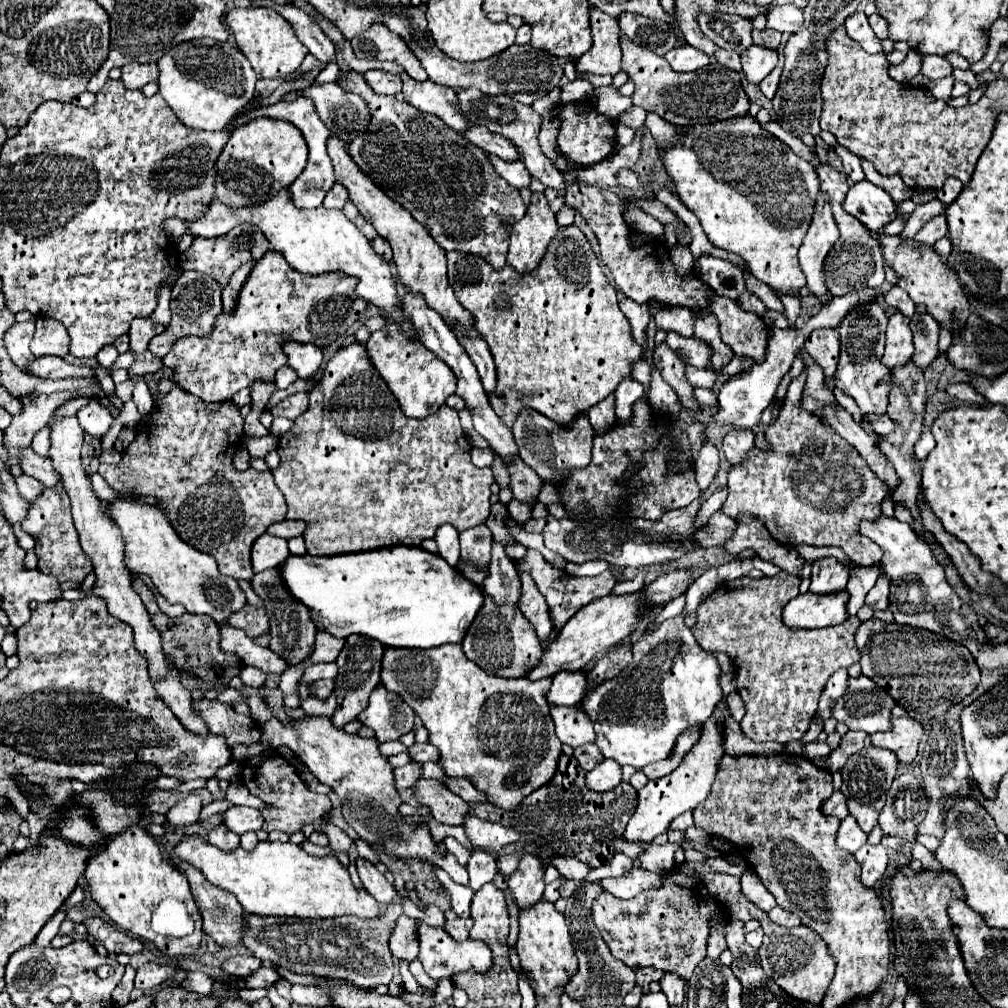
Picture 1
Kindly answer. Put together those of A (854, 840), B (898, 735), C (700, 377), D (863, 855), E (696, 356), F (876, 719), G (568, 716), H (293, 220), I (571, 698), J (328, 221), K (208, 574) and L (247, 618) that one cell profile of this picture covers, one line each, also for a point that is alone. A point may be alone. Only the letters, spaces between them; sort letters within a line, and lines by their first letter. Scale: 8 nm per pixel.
A
B
C
D
E
F
G
H J
I
K
L

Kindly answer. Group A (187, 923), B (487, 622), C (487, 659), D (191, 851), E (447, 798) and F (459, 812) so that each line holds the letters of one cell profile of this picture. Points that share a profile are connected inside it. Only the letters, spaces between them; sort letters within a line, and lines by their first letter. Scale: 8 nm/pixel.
A
B C
D
E F

